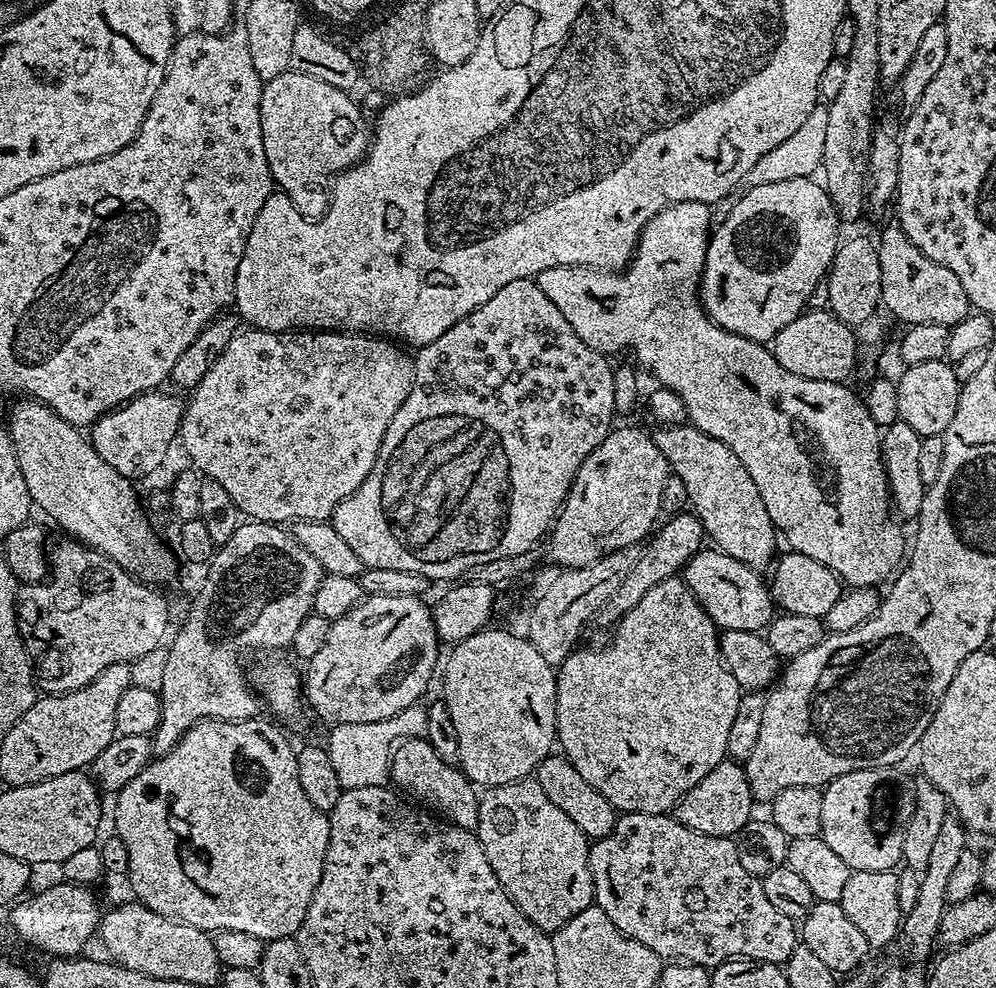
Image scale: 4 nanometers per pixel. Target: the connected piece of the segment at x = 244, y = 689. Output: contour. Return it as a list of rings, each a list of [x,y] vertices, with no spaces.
[[[240,522],[235,525],[236,528],[228,536],[228,541],[221,543],[217,547],[215,556],[212,557],[207,565],[208,573],[204,576],[204,585],[200,588],[200,593],[192,600],[192,605],[188,608],[188,617],[184,620],[184,625],[175,632],[171,637],[170,643],[167,645],[168,657],[164,660],[164,673],[160,676],[160,684],[158,683],[158,691],[160,694],[160,705],[162,706],[162,718],[160,725],[156,731],[152,733],[152,750],[153,753],[163,754],[169,752],[172,747],[178,743],[186,734],[186,730],[190,730],[200,720],[250,720],[257,715],[256,712],[262,708],[261,701],[258,699],[257,693],[250,687],[250,680],[244,677],[244,655],[247,652],[256,652],[259,648],[285,648],[291,649],[294,642],[294,634],[298,630],[298,626],[302,626],[302,622],[307,616],[313,615],[314,605],[316,603],[316,591],[318,586],[325,578],[325,572],[322,566],[318,566],[318,561],[304,549],[298,546],[298,542],[293,538],[291,531],[287,527],[278,524],[269,524],[267,522]]]

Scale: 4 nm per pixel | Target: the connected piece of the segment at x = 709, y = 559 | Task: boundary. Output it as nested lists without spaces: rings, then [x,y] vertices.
[[[715,546],[701,547],[682,569],[684,585],[692,591],[694,598],[706,610],[717,629],[746,630],[763,633],[774,615],[774,601],[769,585],[757,569],[730,558],[730,554]]]

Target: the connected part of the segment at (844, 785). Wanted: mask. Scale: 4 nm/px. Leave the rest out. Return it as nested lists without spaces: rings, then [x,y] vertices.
[[[879,768],[854,770],[834,778],[823,789],[819,836],[853,872],[891,872],[903,861],[902,830],[894,815],[898,788],[888,775]]]

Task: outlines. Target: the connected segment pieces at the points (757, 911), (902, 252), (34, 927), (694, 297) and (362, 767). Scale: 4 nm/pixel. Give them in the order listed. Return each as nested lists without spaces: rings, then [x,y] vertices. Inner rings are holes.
[[[625,812],[617,815],[614,830],[610,830],[610,834],[606,834],[606,838],[591,841],[588,857],[590,858],[590,874],[594,878],[594,890],[596,891],[595,907],[601,908],[606,914],[606,918],[610,918],[610,922],[614,922],[614,926],[618,926],[618,930],[622,930],[622,934],[642,942],[642,946],[650,946],[650,950],[654,950],[654,954],[658,954],[661,961],[697,964],[709,970],[726,963],[727,960],[757,960],[782,966],[796,949],[798,943],[797,921],[786,918],[786,914],[781,914],[767,900],[763,879],[747,872],[742,867],[742,862],[738,862],[738,850],[733,837],[702,834],[698,830],[690,830],[686,826],[682,826],[682,822],[678,822],[675,815],[672,814],[655,816],[654,814]]]
[[[891,222],[884,228],[876,244],[878,266],[882,266],[881,305],[892,316],[897,316],[904,326],[920,323],[936,323],[951,326],[970,315],[970,305],[962,282],[946,266],[938,266],[906,234],[899,223]]]
[[[59,883],[42,889],[37,896],[29,895],[21,899],[11,909],[13,912],[10,928],[15,935],[17,932],[26,943],[33,944],[40,952],[45,952],[45,957],[76,958],[97,935],[98,925],[102,919],[102,908],[96,905],[96,896],[89,885]]]
[[[678,202],[669,204],[667,208],[654,214],[646,222],[646,226],[640,232],[636,243],[636,251],[632,253],[632,259],[628,261],[626,270],[597,270],[595,268],[551,268],[540,273],[538,283],[542,294],[562,310],[562,318],[570,322],[574,334],[586,342],[594,350],[605,354],[612,352],[633,352],[636,355],[635,363],[641,369],[649,368],[657,376],[663,387],[674,390],[682,398],[688,415],[687,423],[693,424],[698,430],[710,434],[710,438],[718,438],[746,466],[750,478],[754,478],[754,486],[758,486],[758,494],[762,494],[762,502],[766,502],[766,514],[770,514],[772,525],[777,533],[788,543],[787,547],[793,552],[801,552],[818,562],[822,562],[828,569],[839,576],[845,585],[852,588],[871,588],[879,585],[883,576],[891,577],[897,571],[898,565],[906,556],[906,540],[900,533],[900,528],[895,524],[897,521],[890,515],[890,493],[888,490],[888,475],[884,472],[884,459],[880,457],[880,438],[882,429],[870,418],[870,410],[866,410],[863,399],[856,396],[848,389],[847,383],[826,382],[818,378],[798,378],[798,374],[790,374],[790,370],[782,370],[774,358],[771,347],[765,346],[759,340],[742,338],[722,326],[718,326],[705,312],[703,304],[700,303],[700,276],[704,273],[706,262],[706,250],[708,249],[708,238],[713,231],[712,209],[702,202]]]
[[[423,703],[412,704],[406,710],[378,722],[342,722],[331,725],[332,732],[326,739],[330,763],[338,773],[338,782],[344,789],[362,786],[385,787],[392,774],[392,750],[401,740],[424,736],[427,707]]]

